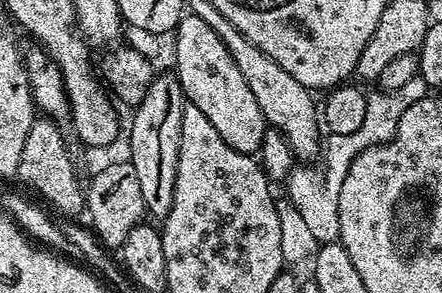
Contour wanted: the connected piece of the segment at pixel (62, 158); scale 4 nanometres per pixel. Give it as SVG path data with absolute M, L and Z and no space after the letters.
M44 116L33 121L31 132L27 132L27 140L23 144L23 153L19 155L16 177L22 178L42 198L42 203L50 202L59 213L73 218L85 210L86 187L77 179L73 158L69 155L69 150L65 147L65 138L57 126L60 125L54 119Z

